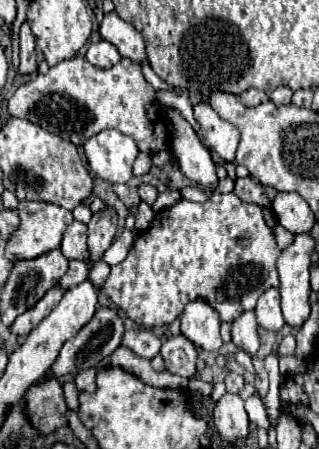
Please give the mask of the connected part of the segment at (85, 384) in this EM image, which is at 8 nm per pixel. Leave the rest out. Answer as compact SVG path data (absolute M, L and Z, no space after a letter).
M90 368L90 370L82 370L74 376L74 382L78 386L78 390L86 390L86 392L94 392L96 390L96 384L94 384L94 376L96 376L96 370Z

